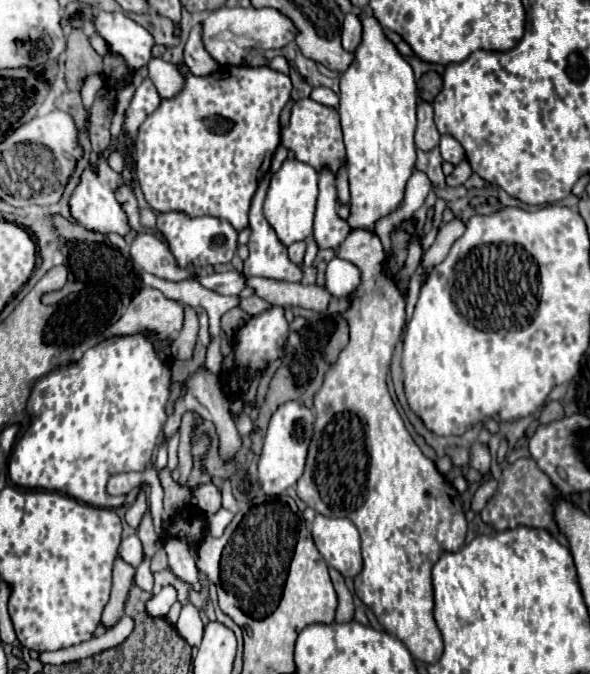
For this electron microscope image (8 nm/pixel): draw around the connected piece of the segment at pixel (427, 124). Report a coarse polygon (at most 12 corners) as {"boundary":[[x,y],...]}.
{"boundary":[[418,106],[416,146],[432,150],[440,142],[434,110]]}

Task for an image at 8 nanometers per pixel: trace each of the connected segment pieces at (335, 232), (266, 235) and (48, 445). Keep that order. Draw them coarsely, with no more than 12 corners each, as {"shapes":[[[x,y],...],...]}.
{"shapes":[[[320,170],[314,218],[318,248],[338,248],[350,232],[336,216],[336,180]],[[270,174],[250,208],[246,278],[300,282],[302,268],[262,216]],[[112,338],[32,388],[10,480],[120,508],[170,366]]]}

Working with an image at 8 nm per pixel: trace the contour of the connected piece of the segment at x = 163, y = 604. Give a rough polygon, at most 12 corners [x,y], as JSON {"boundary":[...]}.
{"boundary":[[162,588],[148,600],[146,612],[152,618],[164,618],[174,602],[176,590]]}

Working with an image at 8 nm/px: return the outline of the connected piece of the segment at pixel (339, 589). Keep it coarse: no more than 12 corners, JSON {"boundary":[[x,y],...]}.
{"boundary":[[330,566],[330,578],[338,594],[336,620],[348,622],[354,614],[352,594],[344,576]]}

